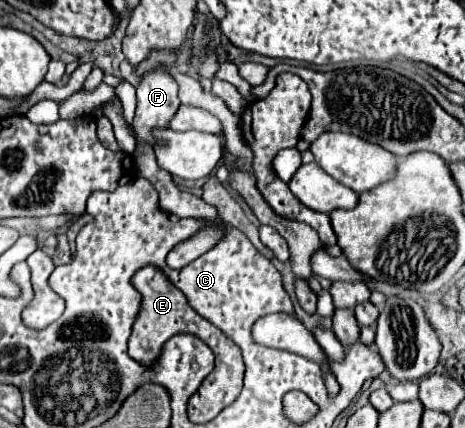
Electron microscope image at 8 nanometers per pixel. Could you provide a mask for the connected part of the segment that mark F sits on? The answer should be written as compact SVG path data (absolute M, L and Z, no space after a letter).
M158 68L142 78L136 87L136 99L136 116L132 122L136 142L156 148L158 140L152 136L152 130L168 128L174 118L180 106L178 86L164 68Z

